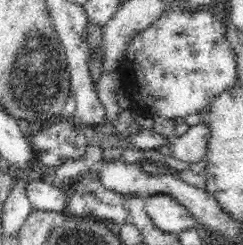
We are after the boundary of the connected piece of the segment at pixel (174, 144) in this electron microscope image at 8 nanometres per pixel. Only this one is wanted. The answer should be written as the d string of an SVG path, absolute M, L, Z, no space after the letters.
M200 121L181 136L169 136L166 139L172 156L189 164L201 162L208 149L209 133L208 124Z

